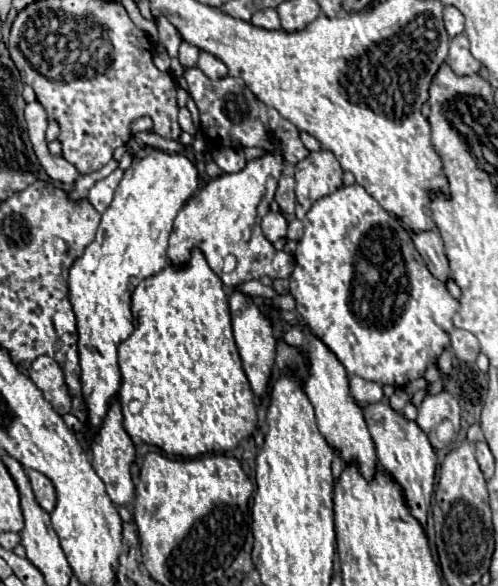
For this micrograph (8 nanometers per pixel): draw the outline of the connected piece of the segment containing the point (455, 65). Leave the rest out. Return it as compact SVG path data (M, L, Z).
M458 34L450 40L450 52L446 62L450 64L450 68L460 74L460 76L472 76L478 74L480 70L480 62L476 58L472 58L470 54L470 46L468 46L468 38L464 34Z

